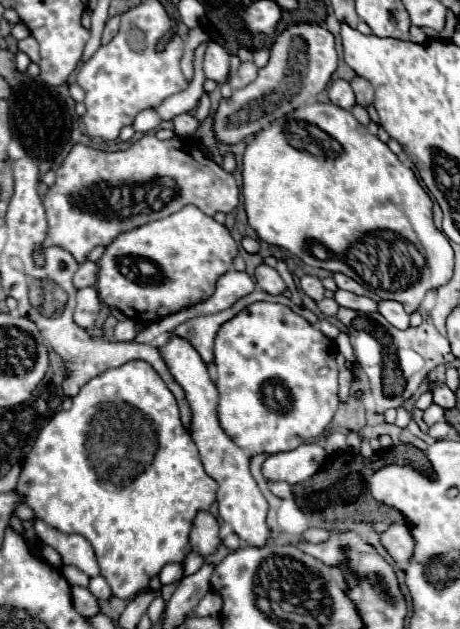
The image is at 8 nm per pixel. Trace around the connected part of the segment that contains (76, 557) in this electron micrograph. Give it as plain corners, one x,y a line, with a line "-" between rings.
36,519
34,529
42,543
54,547
62,555
64,565
74,565
80,571
84,571
88,577
100,575
94,549
82,535
66,535
62,531
50,527
48,523
42,523
40,519

